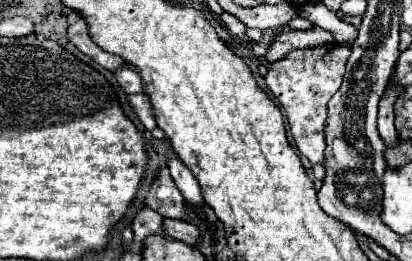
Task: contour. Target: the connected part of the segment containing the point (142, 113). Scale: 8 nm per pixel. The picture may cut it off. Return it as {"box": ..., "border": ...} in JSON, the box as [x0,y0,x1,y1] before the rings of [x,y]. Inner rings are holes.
{"box":[127,93,157,131],"border":[[[139,93],[139,95],[129,95],[127,99],[129,99],[129,105],[131,105],[131,109],[135,111],[137,119],[145,125],[145,129],[149,129],[149,131],[155,129],[157,123],[155,123],[155,119],[151,117],[153,113],[151,113],[151,103],[149,103],[147,95],[145,95],[145,93]]]}

